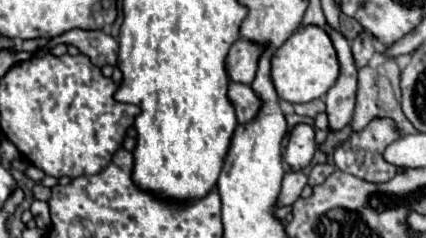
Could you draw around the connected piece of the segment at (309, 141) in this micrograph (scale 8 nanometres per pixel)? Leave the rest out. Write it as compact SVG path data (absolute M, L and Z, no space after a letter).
M297 124L289 136L289 142L283 152L283 162L291 170L303 170L311 164L315 154L315 132L307 124Z

